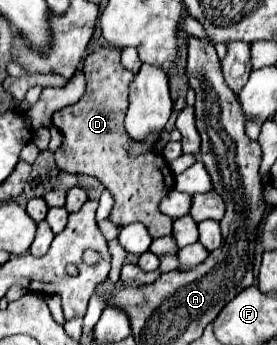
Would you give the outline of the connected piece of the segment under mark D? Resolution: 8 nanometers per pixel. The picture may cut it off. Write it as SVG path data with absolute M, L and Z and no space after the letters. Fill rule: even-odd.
M99 48L95 52L91 52L85 58L83 64L83 74L87 78L87 90L85 96L71 106L65 106L63 110L57 110L53 114L53 126L57 130L61 130L63 134L63 142L61 146L55 150L55 162L61 170L65 172L73 172L73 174L87 174L97 178L115 198L115 204L109 212L109 220L117 226L127 226L131 222L141 222L145 224L145 228L149 230L151 238L159 238L159 236L167 236L171 234L171 224L173 218L161 214L157 210L159 200L174 187L174 175L169 168L165 170L133 170L133 156L129 154L129 134L123 126L125 120L125 112L127 112L127 90L129 90L129 82L133 80L133 74L123 68L121 64L121 50L119 48Z

